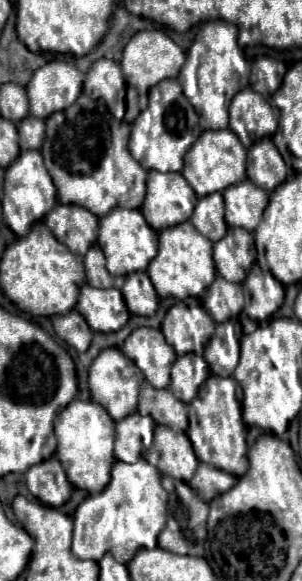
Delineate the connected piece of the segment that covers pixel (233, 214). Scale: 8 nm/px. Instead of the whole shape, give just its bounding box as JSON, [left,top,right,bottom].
[223,180,269,232]

